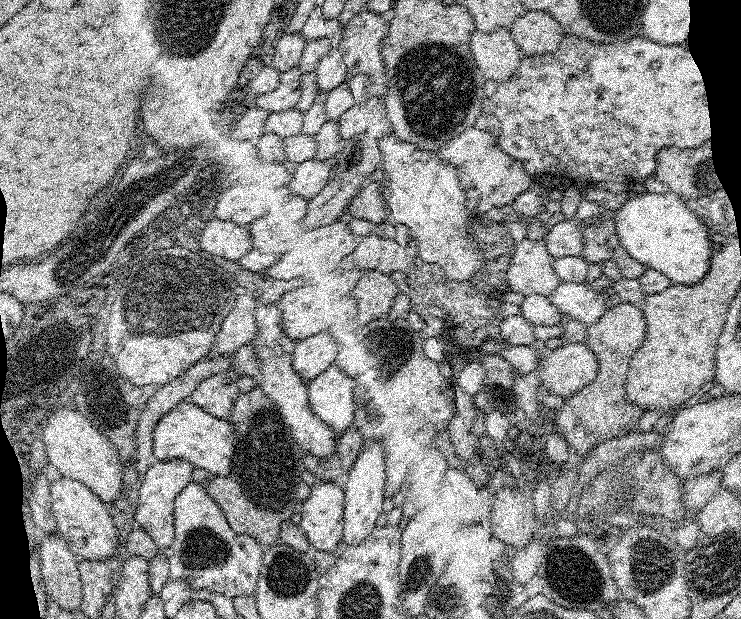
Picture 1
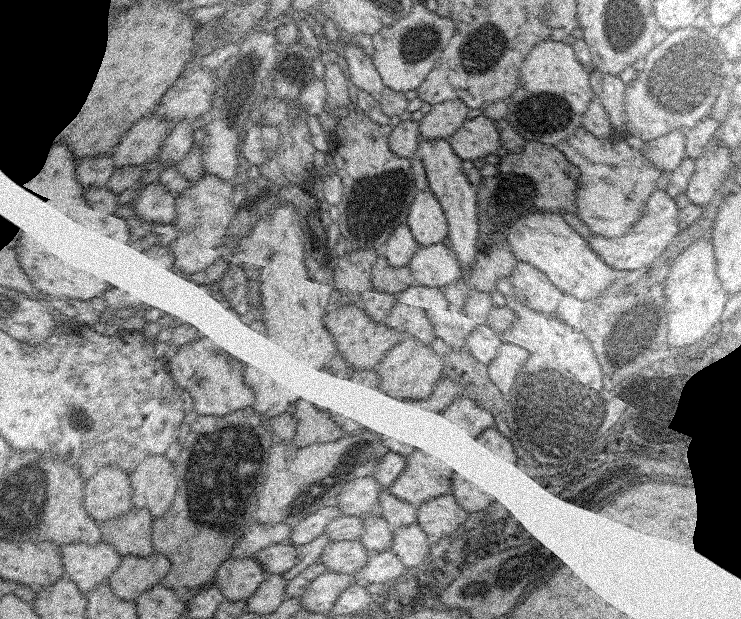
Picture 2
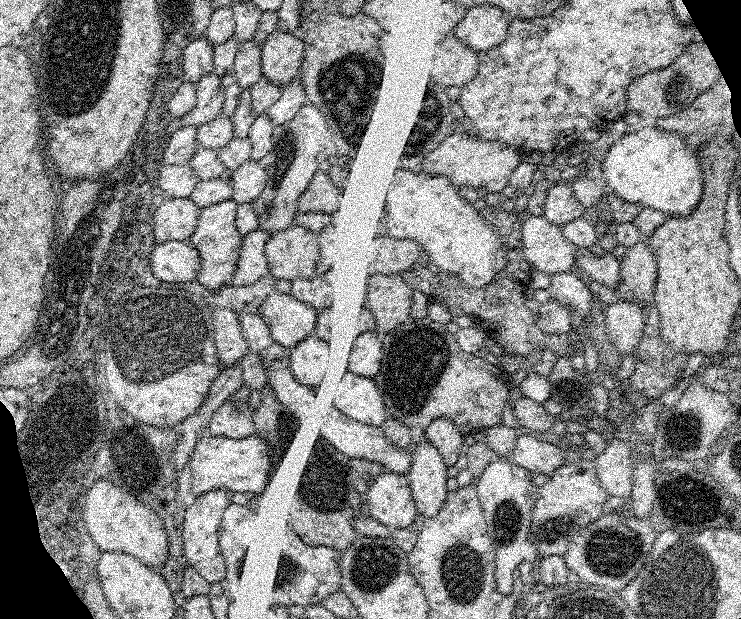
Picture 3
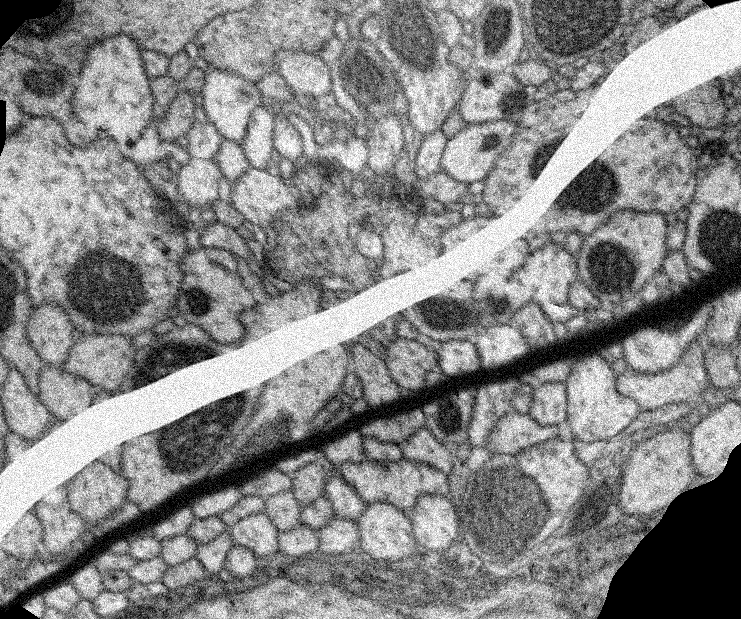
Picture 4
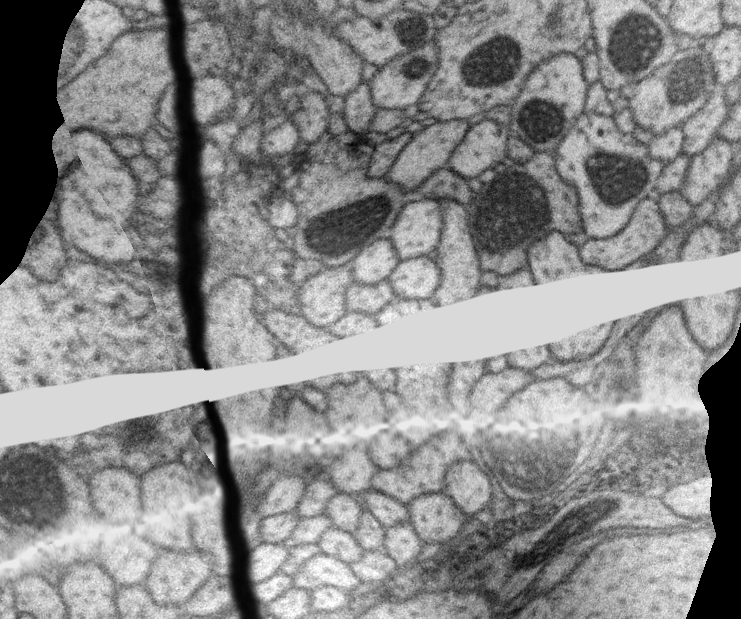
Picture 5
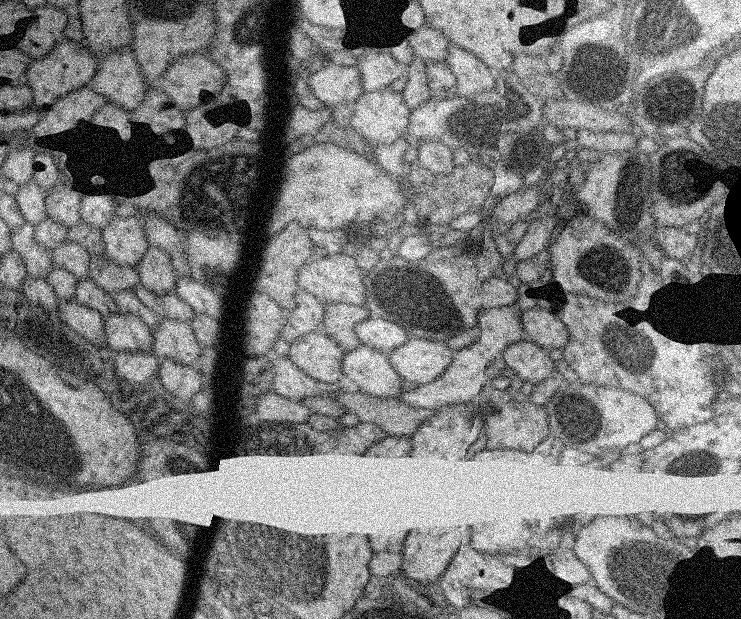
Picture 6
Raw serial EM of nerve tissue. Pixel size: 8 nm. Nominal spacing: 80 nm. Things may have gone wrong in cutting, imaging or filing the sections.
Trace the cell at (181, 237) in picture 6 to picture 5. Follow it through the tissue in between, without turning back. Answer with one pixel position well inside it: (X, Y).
(281, 497)

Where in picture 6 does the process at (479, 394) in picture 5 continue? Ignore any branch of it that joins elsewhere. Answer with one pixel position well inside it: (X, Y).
(273, 408)

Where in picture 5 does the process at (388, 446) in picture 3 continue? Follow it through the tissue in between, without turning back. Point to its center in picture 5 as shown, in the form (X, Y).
(462, 272)

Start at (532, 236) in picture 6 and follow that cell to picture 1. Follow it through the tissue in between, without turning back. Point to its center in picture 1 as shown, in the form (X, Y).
(459, 500)

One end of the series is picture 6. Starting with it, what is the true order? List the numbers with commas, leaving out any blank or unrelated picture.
6, 2, 3, 1, 5, 4

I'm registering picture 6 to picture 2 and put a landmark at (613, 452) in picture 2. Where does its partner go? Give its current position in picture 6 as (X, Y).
(258, 618)

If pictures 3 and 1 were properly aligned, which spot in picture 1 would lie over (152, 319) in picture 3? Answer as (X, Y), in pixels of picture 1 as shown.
(181, 278)

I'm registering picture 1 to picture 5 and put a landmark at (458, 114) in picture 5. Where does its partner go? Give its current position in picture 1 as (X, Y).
(358, 544)

